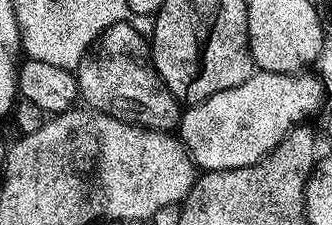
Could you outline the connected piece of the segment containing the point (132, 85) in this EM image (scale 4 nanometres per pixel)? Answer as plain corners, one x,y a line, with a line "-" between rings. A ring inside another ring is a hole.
131,21
109,25
96,37
91,48
83,55
77,68
79,94
82,102
92,111
100,111
114,119
126,123
135,123
138,127
150,127
153,131
174,132
179,126
181,104
175,95
163,83
163,79
155,72
151,64
151,48
146,34
143,35
131,24

